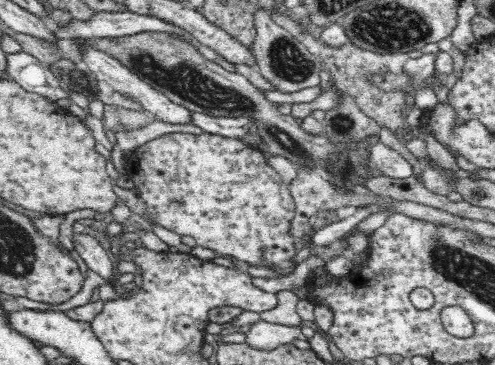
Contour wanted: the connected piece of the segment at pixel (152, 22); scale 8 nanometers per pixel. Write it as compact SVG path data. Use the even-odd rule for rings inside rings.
M130 11L122 13L101 13L93 15L92 20L90 20L90 22L88 23L82 23L73 20L73 22L64 29L60 29L60 27L52 25L51 27L55 32L55 36L60 40L76 38L76 36L78 36L79 38L89 39L110 37L116 37L120 39L122 37L135 36L135 34L140 34L144 32L170 34L170 36L176 36L182 39L182 41L186 42L186 44L194 47L194 49L198 50L198 53L200 53L200 55L202 55L204 59L218 64L218 66L221 66L222 68L224 68L224 70L228 70L228 72L237 73L236 67L232 65L232 63L226 61L222 56L217 55L214 50L211 50L209 47L206 47L204 44L201 44L198 40L195 39L192 33L187 32L182 26L177 26L172 22L167 22L166 20L159 18L159 16L135 14L134 12Z

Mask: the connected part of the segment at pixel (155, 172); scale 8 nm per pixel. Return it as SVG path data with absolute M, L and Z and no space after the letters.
M171 132L157 136L150 140L150 142L146 142L143 146L136 148L128 156L126 176L128 176L129 180L133 181L134 187L136 189L138 188L139 196L146 203L147 211L151 215L151 218L164 226L164 228L168 228L168 230L176 232L176 234L180 234L181 236L192 236L198 245L204 246L204 248L211 248L220 256L232 256L233 258L238 258L238 260L244 260L244 262L254 265L266 266L269 264L270 266L278 266L281 268L282 275L293 269L294 264L290 261L290 258L294 256L297 250L292 245L294 238L287 235L287 230L289 222L294 216L295 204L289 191L289 185L281 181L279 174L267 162L266 154L258 148L254 148L238 139L206 132L198 135L192 132Z

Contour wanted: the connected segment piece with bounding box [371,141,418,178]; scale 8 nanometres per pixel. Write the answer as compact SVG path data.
M378 141L373 144L371 149L373 165L378 168L384 176L392 176L394 178L408 178L410 176L417 177L416 170L412 164L401 156L398 152L388 148Z

